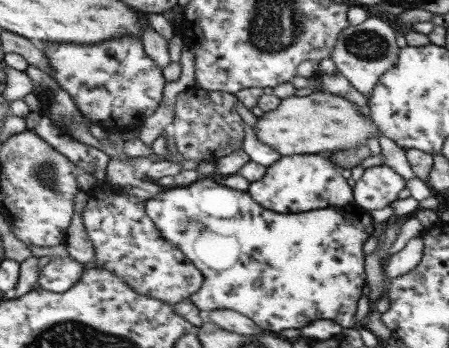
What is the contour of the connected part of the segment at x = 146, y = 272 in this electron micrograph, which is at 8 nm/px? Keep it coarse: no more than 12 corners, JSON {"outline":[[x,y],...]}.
{"outline":[[95,185],[80,215],[97,269],[171,306],[202,274],[144,199]]}

